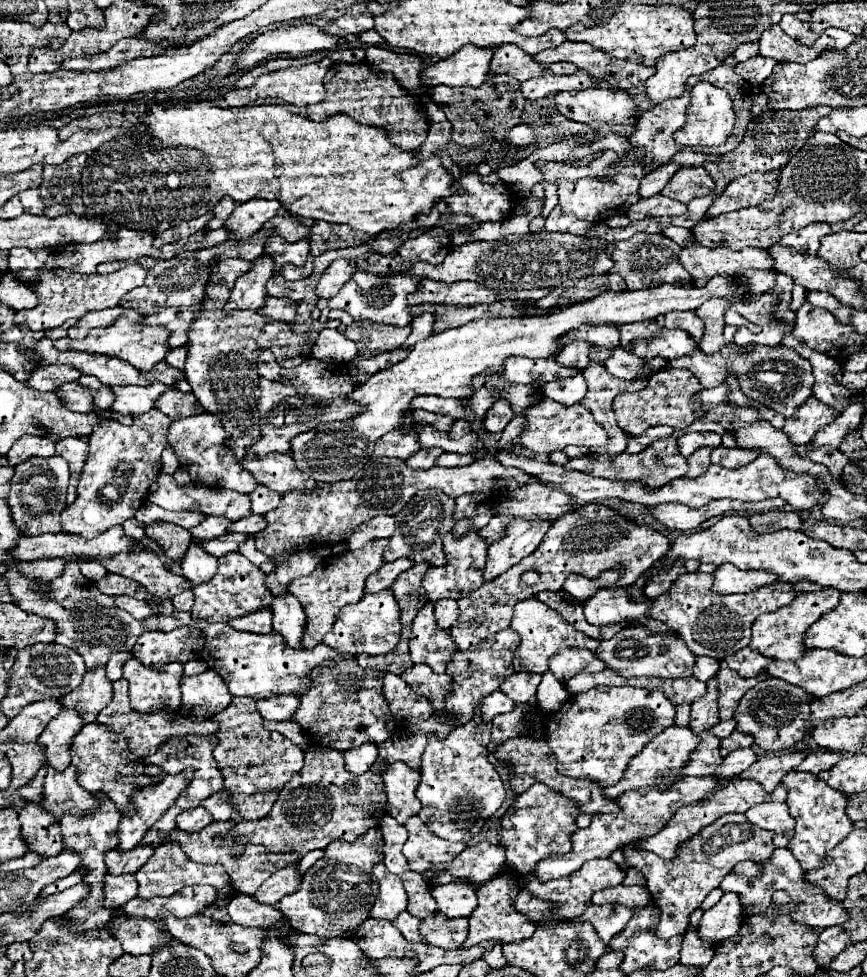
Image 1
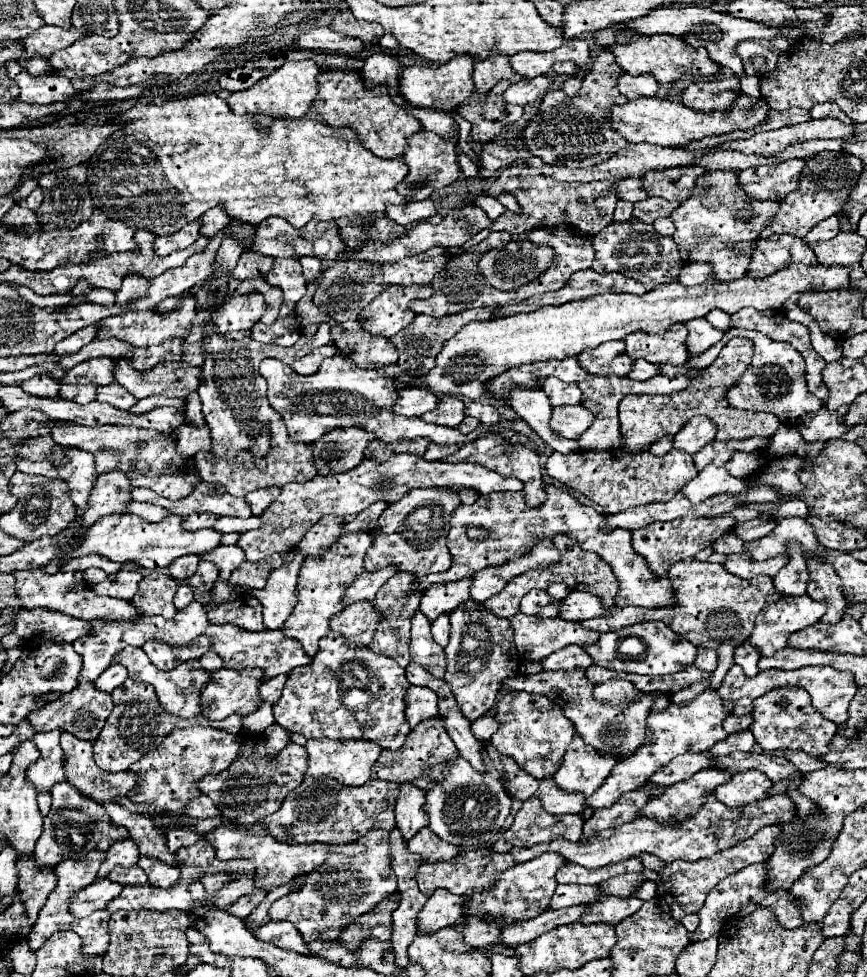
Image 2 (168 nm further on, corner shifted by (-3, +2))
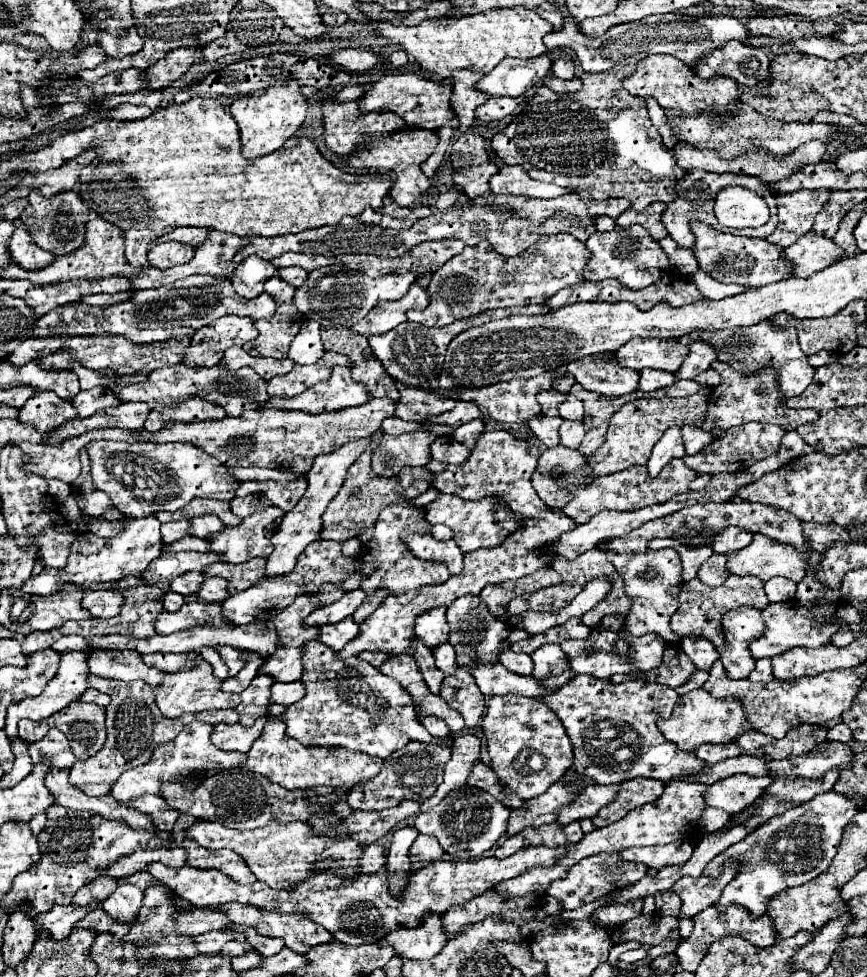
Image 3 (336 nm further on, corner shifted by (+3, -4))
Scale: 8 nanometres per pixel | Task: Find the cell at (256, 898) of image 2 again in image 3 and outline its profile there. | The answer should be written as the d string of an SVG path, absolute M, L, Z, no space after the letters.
M204 907L204 909L192 909L188 913L178 915L176 919L176 933L184 935L204 935L208 931L226 931L228 917L220 913L216 907Z

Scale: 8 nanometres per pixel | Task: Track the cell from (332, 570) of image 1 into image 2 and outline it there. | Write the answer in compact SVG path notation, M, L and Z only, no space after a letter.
M354 531L354 533L344 533L338 541L334 541L322 555L316 557L306 557L300 577L298 577L298 603L288 617L288 621L282 627L282 633L290 639L298 639L304 653L308 657L314 657L318 651L318 641L328 635L330 631L330 617L334 617L338 611L342 611L342 595L346 587L364 571L364 555L366 549L370 547L370 535L364 531Z

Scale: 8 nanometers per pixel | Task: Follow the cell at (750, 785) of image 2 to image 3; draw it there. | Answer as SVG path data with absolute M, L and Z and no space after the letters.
M732 775L712 783L706 791L706 803L718 807L730 815L736 815L750 807L760 793L772 783L772 777L750 777L750 775Z

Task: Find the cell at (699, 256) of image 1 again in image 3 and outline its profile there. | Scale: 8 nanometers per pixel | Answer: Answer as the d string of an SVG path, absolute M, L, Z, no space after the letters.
M694 169L694 171L688 171L688 173L686 173L686 177L680 181L678 197L676 197L672 203L668 203L668 209L666 209L664 215L662 215L662 221L664 221L664 225L666 225L666 229L668 229L668 233L670 233L670 237L672 237L680 247L692 251L694 245L696 245L696 241L694 241L696 237L694 237L690 225L692 225L694 221L708 223L708 225L712 225L712 227L718 229L718 231L726 231L726 233L730 231L730 233L732 233L732 229L718 225L718 221L716 221L716 217L714 217L714 197L716 197L718 191L722 191L724 187L734 187L734 185L744 187L744 189L750 189L750 191L759 194L762 199L768 203L768 207L770 207L770 219L768 219L766 225L762 225L762 227L758 227L758 229L744 229L744 231L740 231L740 233L742 233L742 235L768 237L768 235L776 229L776 225L778 225L776 201L774 201L774 195L768 191L768 187L766 187L758 177L752 177L752 175L742 175L742 173L724 173L724 175L718 175L718 173L710 173L710 171L702 171L702 169Z

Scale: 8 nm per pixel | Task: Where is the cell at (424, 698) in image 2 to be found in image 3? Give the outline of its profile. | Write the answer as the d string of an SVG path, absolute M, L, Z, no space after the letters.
M428 715L428 717L420 717L420 723L426 727L426 731L432 735L432 737L448 737L448 727L442 719L434 717L434 715Z

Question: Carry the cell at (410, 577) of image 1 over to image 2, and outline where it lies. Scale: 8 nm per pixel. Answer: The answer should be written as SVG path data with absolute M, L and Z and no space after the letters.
M396 573L394 577L390 577L390 581L386 585L380 587L380 591L376 593L376 599L372 601L374 603L374 611L382 615L382 621L380 625L376 627L376 633L374 633L374 639L372 639L372 645L370 649L374 653L382 653L382 655L388 655L392 659L396 659L402 667L408 665L410 657L408 657L408 645L410 645L410 619L412 615L418 611L418 605L420 605L420 597L422 595L406 595L406 591L410 591L412 583L414 583L414 575L406 575L406 573Z

